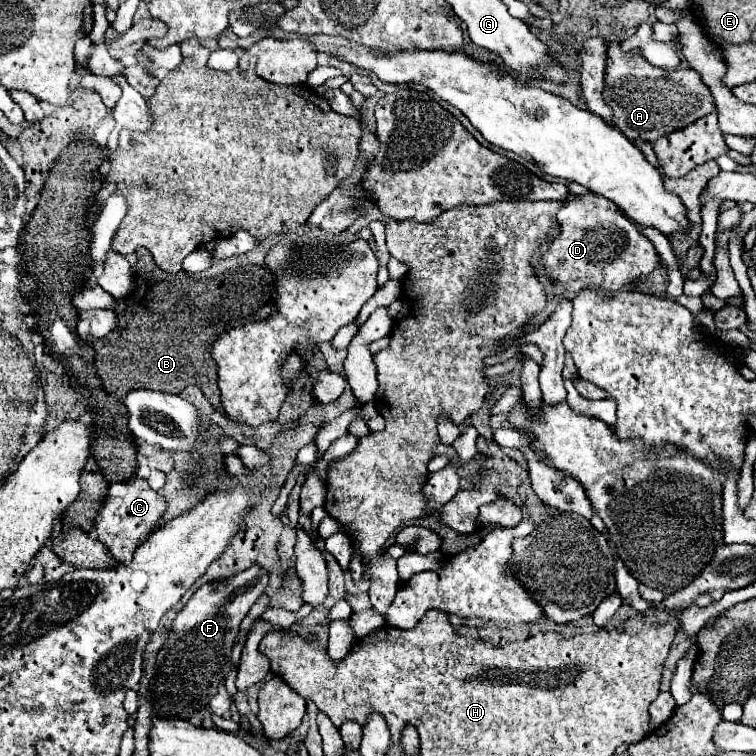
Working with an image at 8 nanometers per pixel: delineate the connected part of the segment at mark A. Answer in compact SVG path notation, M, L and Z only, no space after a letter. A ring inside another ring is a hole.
M618 40L608 42L604 102L614 112L614 126L632 142L654 142L656 138L682 130L682 126L690 126L702 116L716 112L710 88L692 68L654 68L642 56L624 52Z

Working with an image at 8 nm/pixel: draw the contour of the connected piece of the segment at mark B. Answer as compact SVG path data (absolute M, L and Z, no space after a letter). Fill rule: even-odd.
M138 250L138 264L134 268L134 286L136 284L151 284L150 288L134 288L124 298L124 312L118 316L118 324L114 330L104 338L92 338L92 350L94 350L94 370L96 378L100 382L100 392L112 394L116 400L124 400L130 390L136 388L148 388L168 394L180 394L188 384L198 386L204 396L210 400L210 404L226 416L222 404L220 404L220 390L218 390L218 376L216 376L216 364L210 356L210 342L218 338L220 334L244 326L248 320L260 320L266 318L270 308L270 284L254 282L252 272L228 272L220 278L197 282L198 278L188 276L184 270L178 274L168 274L152 262L152 254L148 250Z

